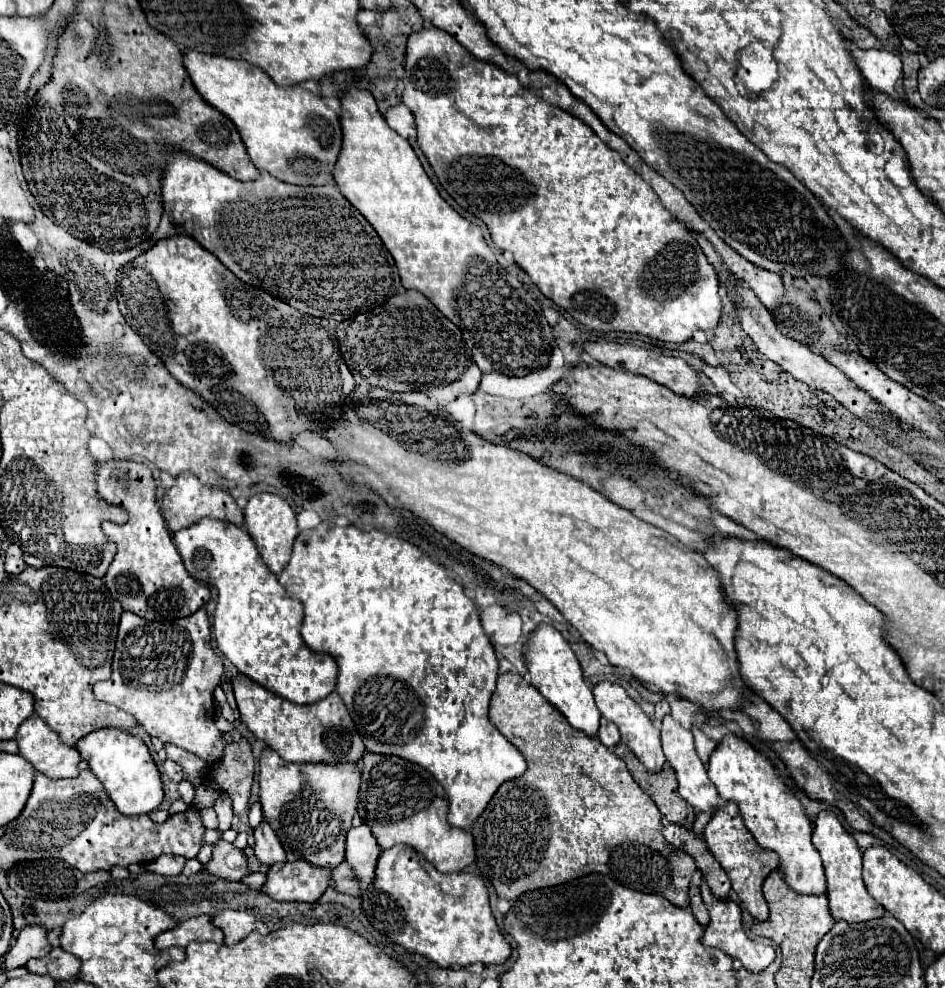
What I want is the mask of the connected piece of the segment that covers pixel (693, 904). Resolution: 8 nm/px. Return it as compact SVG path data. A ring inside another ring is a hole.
M692 886L692 892L690 892L690 908L692 908L692 912L694 912L696 920L698 920L702 926L706 926L710 916L708 916L708 910L706 910L704 902L702 902L700 890L698 890L698 888L694 888L694 886Z

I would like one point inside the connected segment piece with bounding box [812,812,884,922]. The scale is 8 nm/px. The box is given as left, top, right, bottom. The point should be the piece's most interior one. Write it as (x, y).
(848, 899)

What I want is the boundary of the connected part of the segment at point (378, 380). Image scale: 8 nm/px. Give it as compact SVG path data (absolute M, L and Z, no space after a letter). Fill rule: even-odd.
M408 290L406 294L398 294L380 308L374 308L366 314L358 314L346 322L336 324L336 336L340 352L348 368L352 370L354 378L356 380L364 378L372 386L380 386L392 392L410 392L410 390L428 392L440 406L446 406L460 394L476 392L480 384L482 372L472 360L472 352L466 346L462 332L418 290Z

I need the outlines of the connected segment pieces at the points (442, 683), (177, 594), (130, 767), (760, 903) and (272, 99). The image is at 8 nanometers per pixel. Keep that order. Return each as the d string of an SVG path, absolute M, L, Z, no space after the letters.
M328 522L318 524L314 530L300 532L294 542L294 552L288 562L288 566L278 576L280 584L290 592L290 596L298 598L304 604L304 622L302 622L302 638L304 642L316 650L316 652L330 652L340 668L336 692L344 700L362 740L364 746L370 752L378 754L392 754L400 756L404 760L416 762L428 772L434 774L434 778L446 788L448 802L450 802L450 814L448 822L458 828L470 828L474 820L484 812L490 798L496 794L502 782L518 778L526 770L524 756L498 732L498 728L488 718L488 704L496 690L496 678L498 678L498 660L494 654L494 646L490 638L484 634L476 604L464 594L464 588L454 580L448 578L446 570L438 564L434 564L418 546L398 538L388 536L380 530L360 530L356 526L334 526Z
M110 460L98 464L98 480L96 480L98 495L107 503L122 506L130 520L122 526L114 524L114 532L104 532L112 542L116 542L118 552L114 556L114 562L108 568L108 574L104 578L110 594L122 604L124 610L134 612L146 620L178 620L194 614L202 604L210 600L210 588L198 580L194 580L184 564L182 558L170 538L170 532L166 528L166 522L160 514L160 508L156 504L156 482L152 478L152 472L146 464L130 462L130 460Z
M102 728L102 730L90 732L88 736L84 736L76 744L76 748L78 748L80 756L90 764L90 770L104 784L108 796L112 798L112 802L116 804L116 808L122 814L126 814L126 816L150 814L164 800L160 772L150 756L148 746L140 738L136 738L124 730Z
M732 802L722 804L716 814L712 816L712 820L706 824L704 828L704 840L708 844L708 850L714 854L714 858L722 864L722 868L726 870L728 878L732 880L732 890L738 894L740 902L746 906L746 910L756 918L756 920L766 920L768 916L768 904L764 900L762 894L762 882L766 880L766 876L778 868L780 860L778 854L772 850L766 850L762 846L758 846L758 842L754 840L754 836L746 830L738 806L734 806Z
M182 50L184 66L198 94L218 112L234 122L252 164L274 178L298 184L318 186L332 184L334 164L342 144L340 118L324 100L302 86L276 86L266 72L242 60Z

